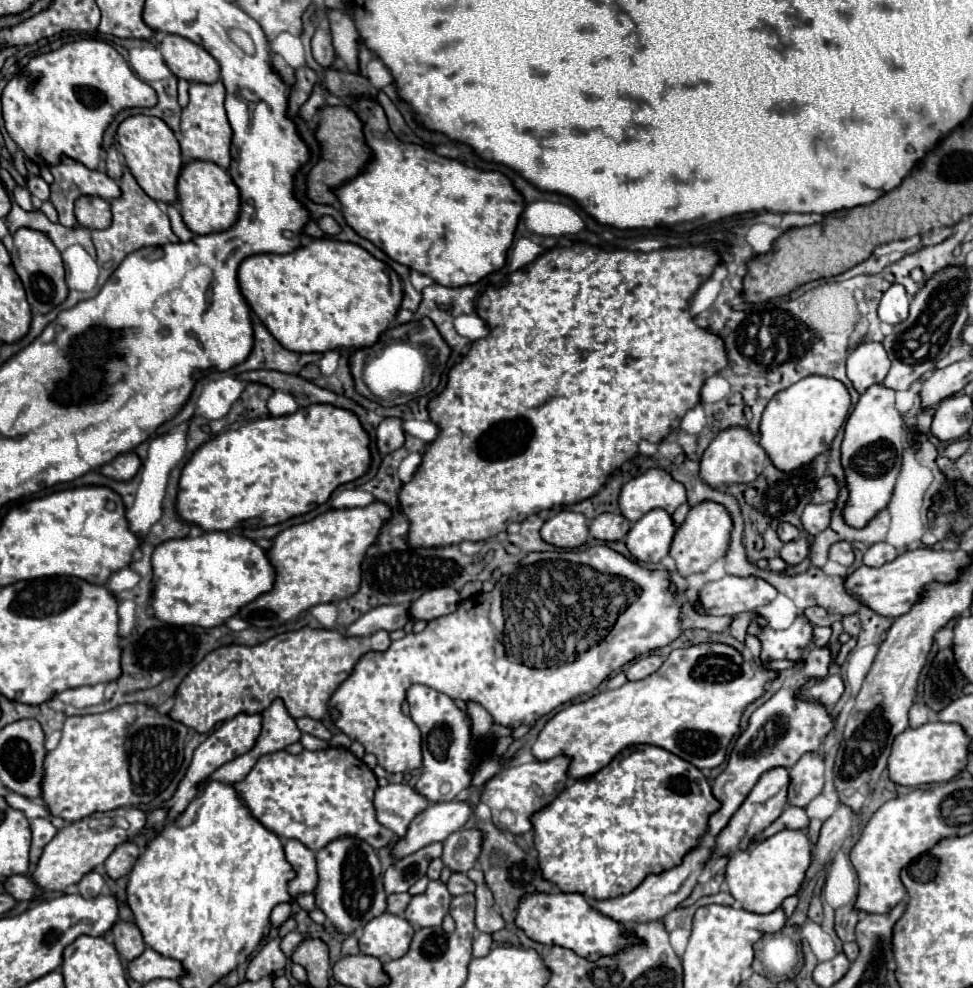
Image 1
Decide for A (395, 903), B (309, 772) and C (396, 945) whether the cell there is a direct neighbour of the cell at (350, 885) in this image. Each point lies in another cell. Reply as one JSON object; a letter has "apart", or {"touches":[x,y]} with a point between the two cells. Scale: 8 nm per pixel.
{"A":{"touches":[386,902]},"B":{"touches":[352,837]},"C":{"touches":[372,919]}}

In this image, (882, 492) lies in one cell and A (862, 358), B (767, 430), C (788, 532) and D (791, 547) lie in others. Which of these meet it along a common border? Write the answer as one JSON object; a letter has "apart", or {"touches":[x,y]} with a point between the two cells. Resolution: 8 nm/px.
{"A":{"touches":[870,385]},"B":{"touches":[847,417]},"C":"apart","D":"apart"}

